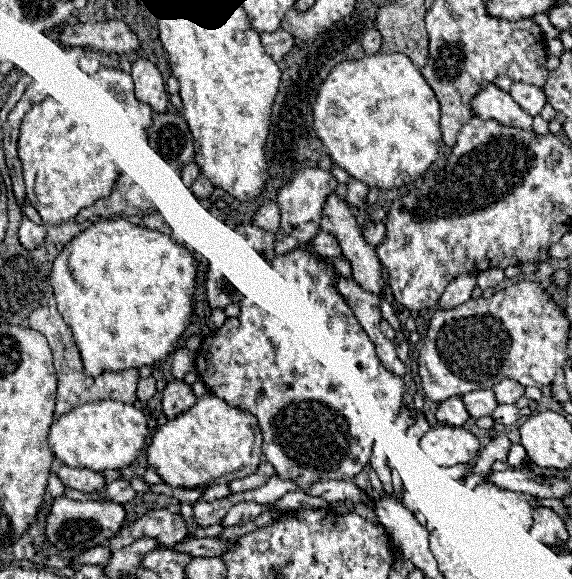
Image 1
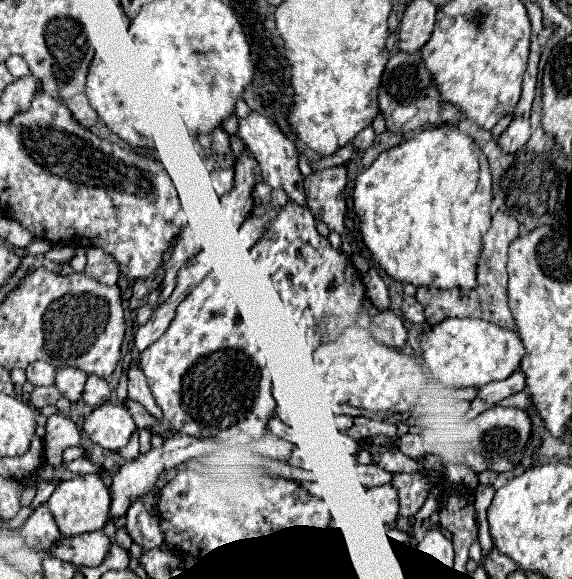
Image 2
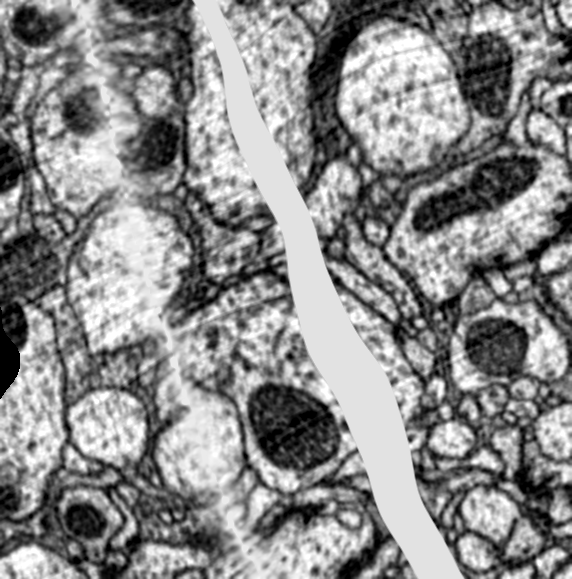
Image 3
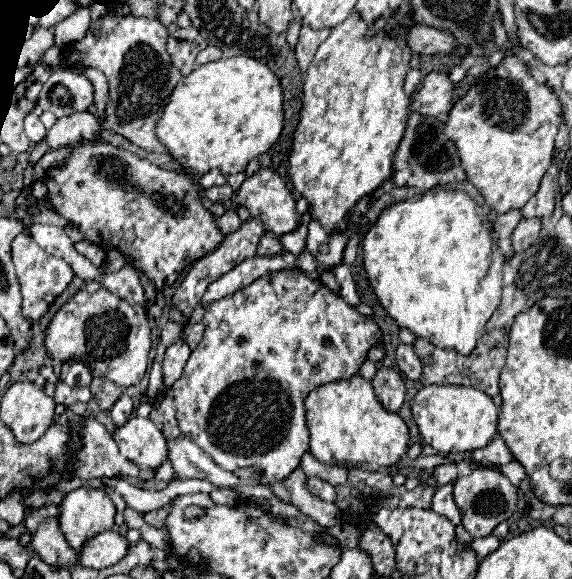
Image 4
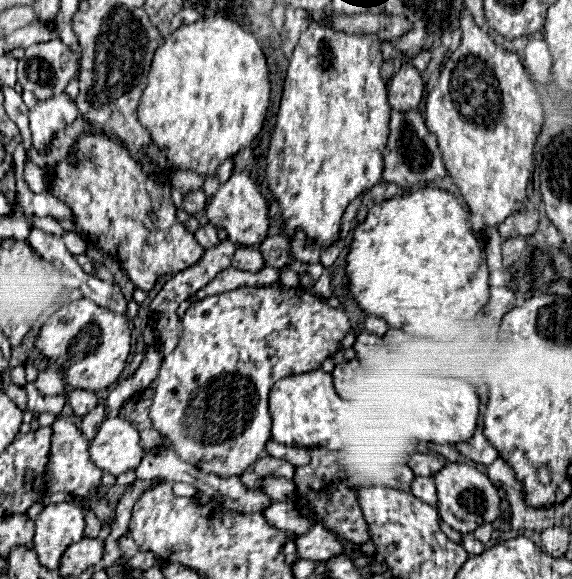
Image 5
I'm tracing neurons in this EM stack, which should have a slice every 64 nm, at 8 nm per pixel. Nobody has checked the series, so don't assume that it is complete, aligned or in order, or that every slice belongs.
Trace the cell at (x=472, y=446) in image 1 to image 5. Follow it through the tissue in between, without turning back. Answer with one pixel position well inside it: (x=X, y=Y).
(x=115, y=448)

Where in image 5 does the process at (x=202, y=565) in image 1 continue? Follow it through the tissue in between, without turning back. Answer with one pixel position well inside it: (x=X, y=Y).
(x=315, y=545)

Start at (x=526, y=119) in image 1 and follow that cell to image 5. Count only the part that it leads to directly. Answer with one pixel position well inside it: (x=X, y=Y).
(x=44, y=121)

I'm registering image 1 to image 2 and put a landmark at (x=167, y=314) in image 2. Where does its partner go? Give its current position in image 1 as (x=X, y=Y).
(x=380, y=349)

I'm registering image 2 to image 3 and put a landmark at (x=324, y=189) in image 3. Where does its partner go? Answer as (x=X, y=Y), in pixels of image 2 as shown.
(x=273, y=143)

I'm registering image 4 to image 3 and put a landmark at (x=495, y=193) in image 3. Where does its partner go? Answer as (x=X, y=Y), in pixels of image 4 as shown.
(x=114, y=182)

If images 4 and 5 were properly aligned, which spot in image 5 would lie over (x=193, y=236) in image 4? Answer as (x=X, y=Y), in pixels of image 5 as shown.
(x=170, y=249)

